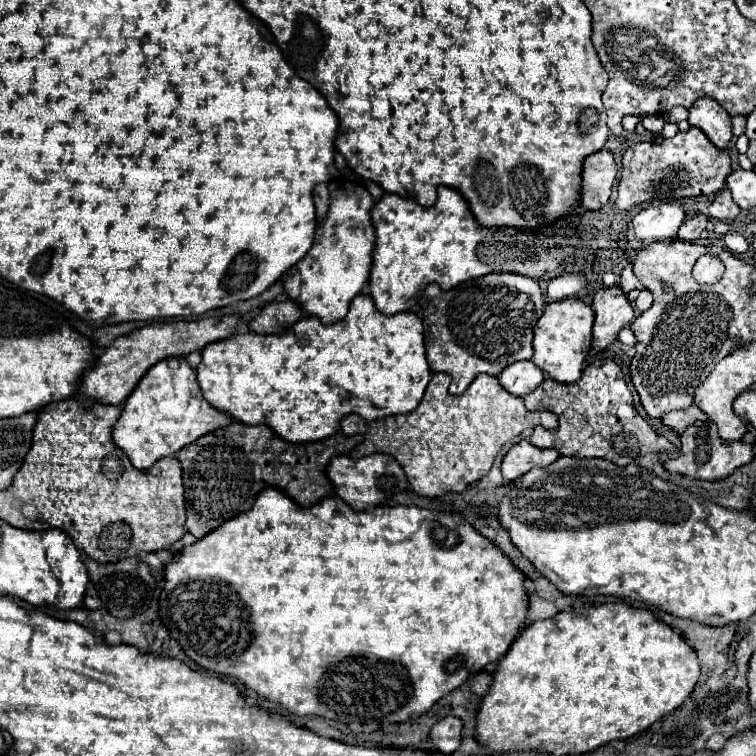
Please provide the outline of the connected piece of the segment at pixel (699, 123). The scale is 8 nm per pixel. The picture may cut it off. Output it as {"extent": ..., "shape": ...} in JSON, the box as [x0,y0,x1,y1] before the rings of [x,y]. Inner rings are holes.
{"extent":[690,98,732,150],"shape":[[[700,98],[692,108],[690,108],[690,126],[700,128],[708,140],[716,146],[726,150],[730,140],[732,140],[732,122],[726,110],[722,110],[712,98]]]}

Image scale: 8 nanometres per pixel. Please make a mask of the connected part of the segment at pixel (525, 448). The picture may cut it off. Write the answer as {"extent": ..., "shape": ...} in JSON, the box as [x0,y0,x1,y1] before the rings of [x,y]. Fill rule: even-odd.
{"extent":[502,440,560,482],"shape":[[[520,440],[506,452],[506,456],[502,460],[502,476],[506,482],[512,482],[520,474],[526,474],[528,470],[532,470],[536,466],[544,468],[544,466],[552,464],[558,456],[560,454],[554,448],[542,450],[542,448],[532,446],[528,440]]]}

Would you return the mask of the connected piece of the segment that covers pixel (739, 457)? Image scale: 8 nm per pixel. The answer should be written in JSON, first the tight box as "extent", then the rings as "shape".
{"extent":[664,420,754,482],"shape":[[[710,420],[694,422],[692,426],[688,426],[684,430],[684,434],[680,436],[680,442],[682,442],[680,456],[678,458],[672,458],[672,460],[666,460],[664,462],[664,468],[668,472],[672,472],[672,474],[682,474],[682,476],[696,478],[696,480],[708,480],[708,482],[724,480],[736,468],[748,464],[754,458],[754,452],[752,452],[752,446],[750,444],[744,444],[744,442],[724,442],[724,440],[720,440],[718,430],[716,430],[716,424],[710,422]]]}

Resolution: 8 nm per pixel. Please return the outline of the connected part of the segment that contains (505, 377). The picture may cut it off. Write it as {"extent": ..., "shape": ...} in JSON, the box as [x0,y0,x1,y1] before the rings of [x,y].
{"extent":[498,360,544,398],"shape":[[[526,360],[526,362],[516,362],[516,364],[508,366],[498,376],[498,380],[510,394],[522,398],[522,396],[530,394],[544,380],[544,374],[540,372],[540,368],[536,368],[534,362]]]}

